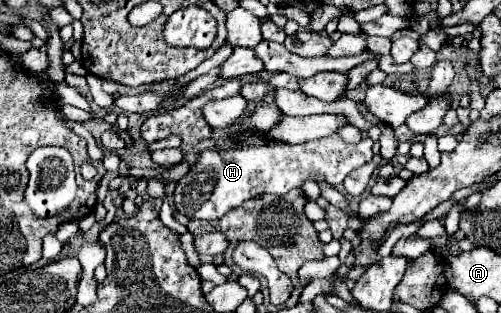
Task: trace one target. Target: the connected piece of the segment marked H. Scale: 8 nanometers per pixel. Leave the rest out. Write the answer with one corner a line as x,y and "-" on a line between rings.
261,103
243,121
239,131
229,131
227,141
233,149
203,149
199,159
191,165
189,173
177,181
173,191
175,207
189,219
217,219
229,209
255,199
265,193
285,195
291,189
301,189
305,181
327,183
337,187
349,175
349,171
372,160
373,140
362,139
358,144
345,143
339,135
331,135
317,141
307,141
299,145
285,145
281,141
267,141
265,145
245,145
249,133
269,133
281,119
281,111
275,103

